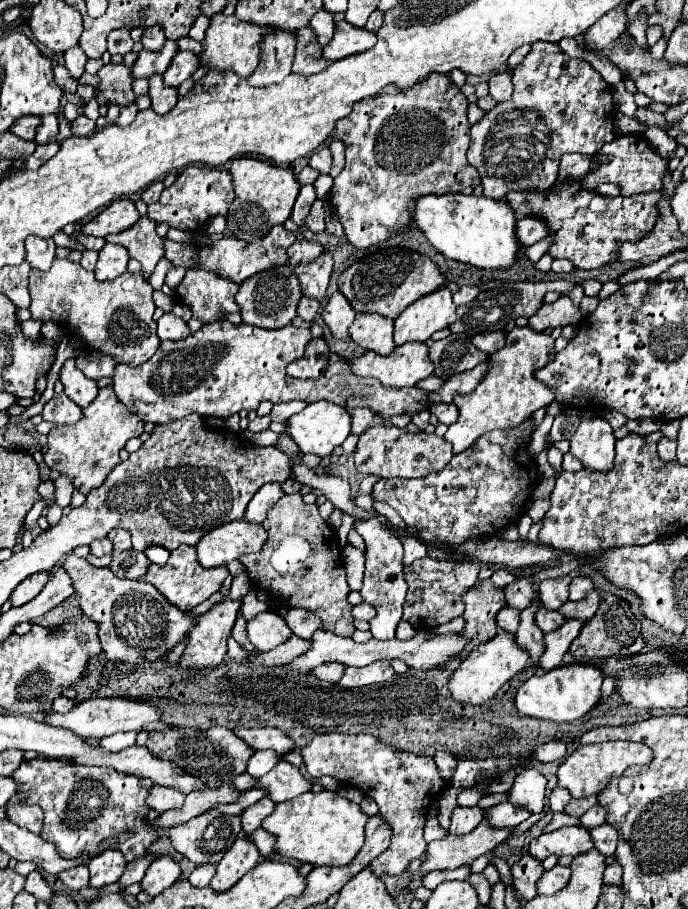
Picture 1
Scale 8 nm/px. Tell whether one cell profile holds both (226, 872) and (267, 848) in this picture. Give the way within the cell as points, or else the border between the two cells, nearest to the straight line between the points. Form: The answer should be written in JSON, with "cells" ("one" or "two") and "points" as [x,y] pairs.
{"cells":"two","points":[[244,835],[246,839],[249,839],[249,842],[251,842],[251,844],[255,845],[255,848],[257,848],[257,850],[259,851],[261,859]]}

